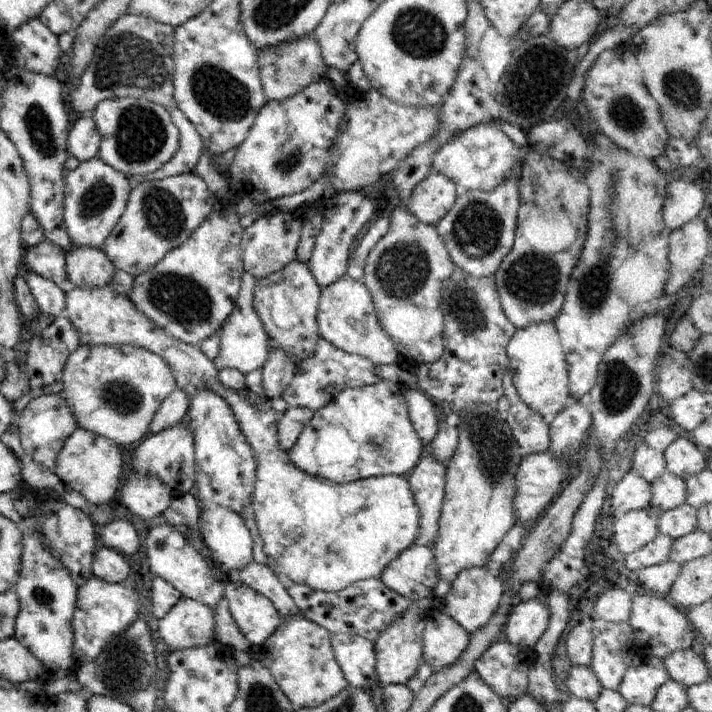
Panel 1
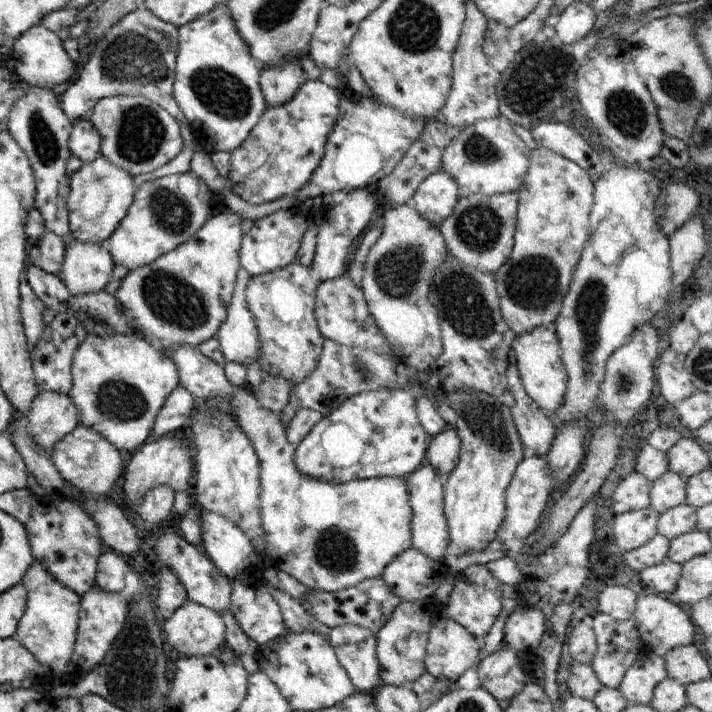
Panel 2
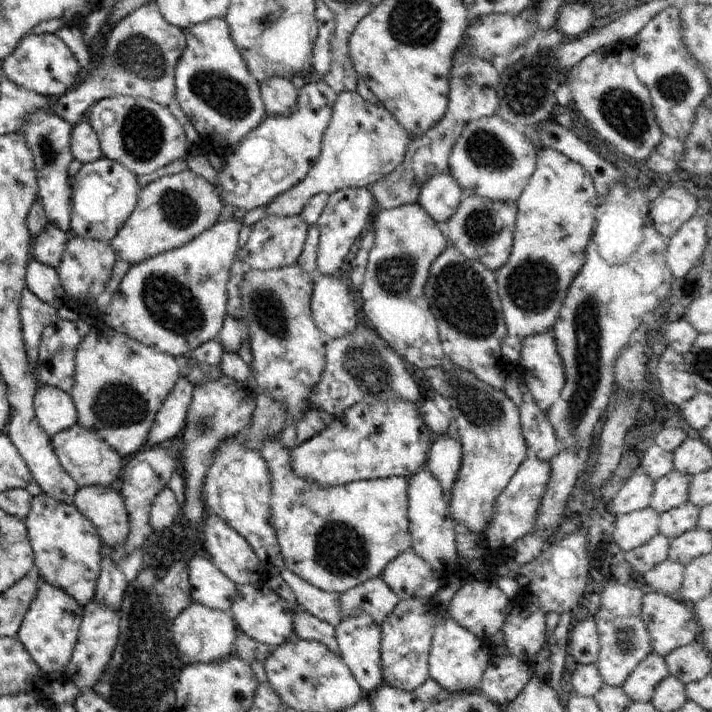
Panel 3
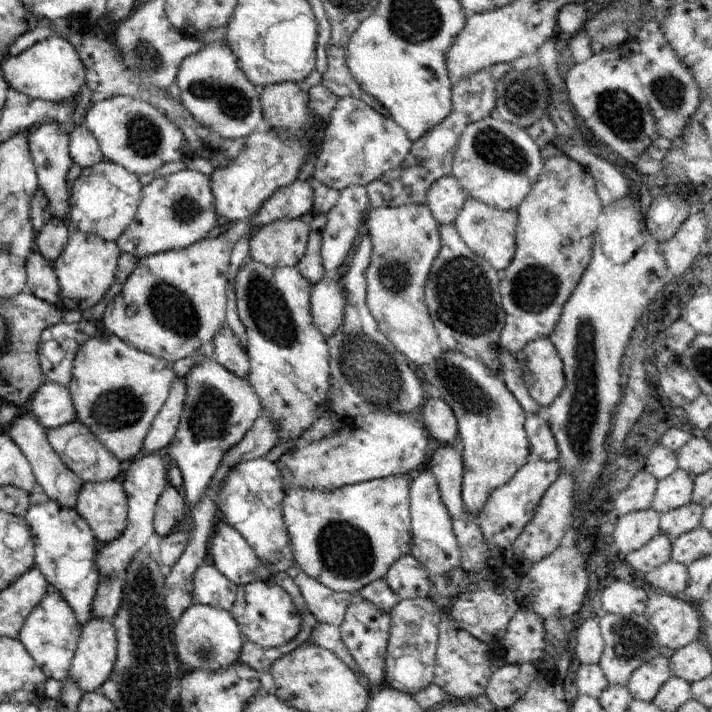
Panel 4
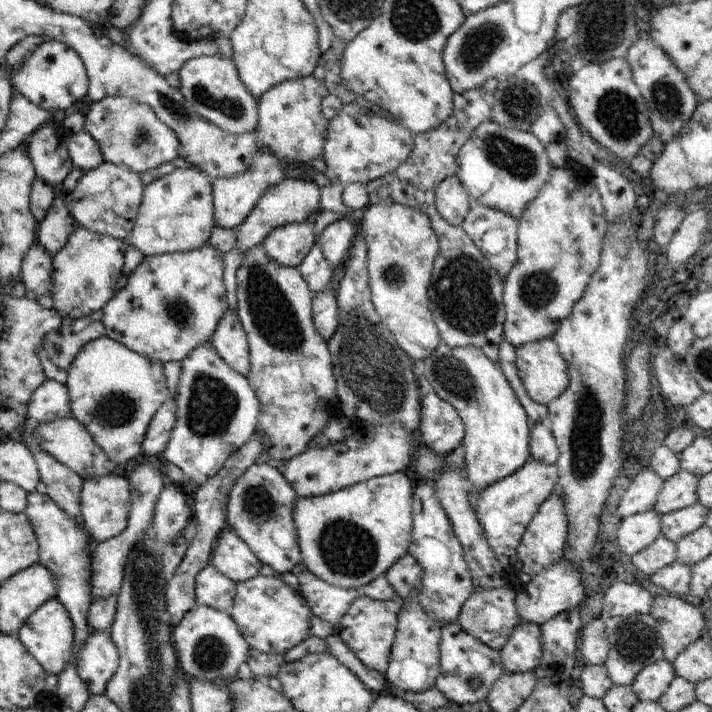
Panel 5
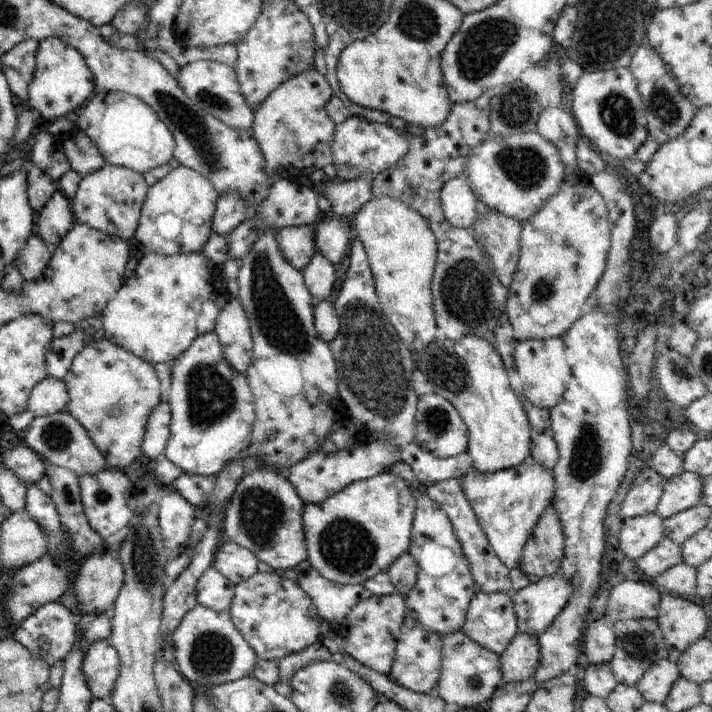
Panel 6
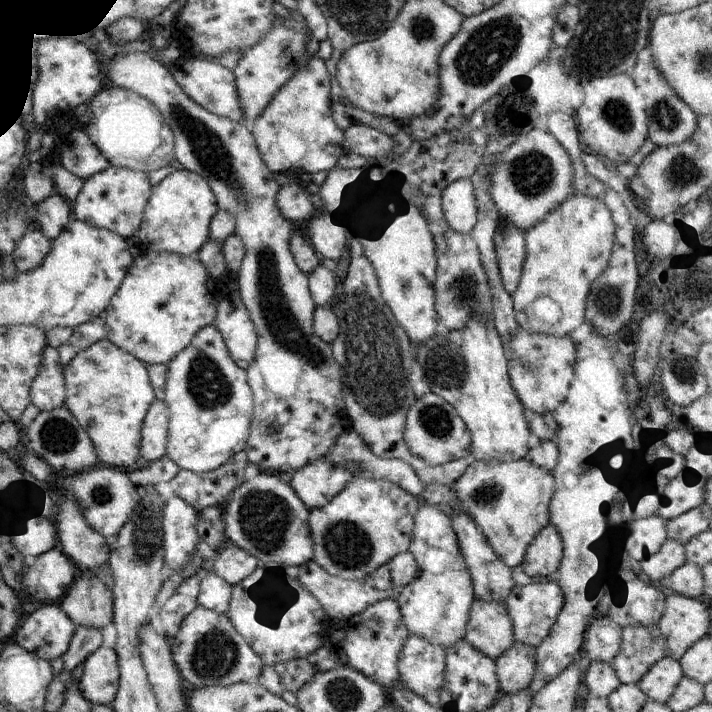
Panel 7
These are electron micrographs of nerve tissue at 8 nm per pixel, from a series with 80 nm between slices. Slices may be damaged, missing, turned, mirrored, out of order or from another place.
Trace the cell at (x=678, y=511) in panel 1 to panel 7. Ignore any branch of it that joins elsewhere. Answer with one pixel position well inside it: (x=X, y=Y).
(x=698, y=520)

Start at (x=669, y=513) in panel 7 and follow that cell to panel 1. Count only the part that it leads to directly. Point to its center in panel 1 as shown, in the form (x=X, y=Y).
(x=669, y=492)

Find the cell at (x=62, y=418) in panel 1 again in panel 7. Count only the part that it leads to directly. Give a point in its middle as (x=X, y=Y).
(x=48, y=392)

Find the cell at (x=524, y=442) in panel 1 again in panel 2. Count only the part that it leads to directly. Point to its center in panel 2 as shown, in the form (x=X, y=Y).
(x=536, y=430)

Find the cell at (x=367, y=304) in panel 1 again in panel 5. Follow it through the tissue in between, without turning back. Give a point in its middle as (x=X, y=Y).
(x=325, y=306)

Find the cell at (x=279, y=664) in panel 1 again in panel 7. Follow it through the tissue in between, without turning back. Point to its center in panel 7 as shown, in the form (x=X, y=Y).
(x=341, y=701)

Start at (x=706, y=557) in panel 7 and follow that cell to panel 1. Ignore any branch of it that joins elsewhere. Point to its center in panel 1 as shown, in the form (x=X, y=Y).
(x=690, y=548)

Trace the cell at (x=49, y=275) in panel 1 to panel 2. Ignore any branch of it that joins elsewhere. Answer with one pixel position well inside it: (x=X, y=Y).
(x=48, y=253)

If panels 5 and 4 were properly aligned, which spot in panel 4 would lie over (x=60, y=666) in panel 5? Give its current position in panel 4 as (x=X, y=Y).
(x=60, y=666)

